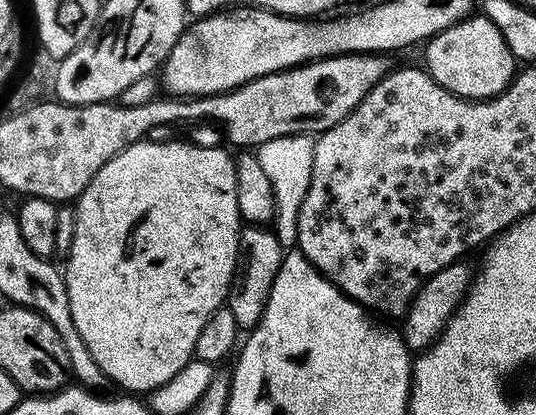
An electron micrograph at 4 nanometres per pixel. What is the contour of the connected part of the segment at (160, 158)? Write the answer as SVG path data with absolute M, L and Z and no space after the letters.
M145 140L136 142L132 146L127 146L122 152L118 152L118 156L114 156L106 164L102 164L102 168L94 176L94 180L90 180L90 184L82 191L78 201L75 203L76 208L76 231L74 232L74 240L70 252L66 256L68 262L68 270L63 271L64 283L68 286L68 295L70 296L70 312L74 315L74 328L78 328L82 341L86 343L86 348L90 348L90 356L94 356L94 360L98 360L98 368L102 368L102 372L108 378L109 383L121 386L124 392L140 392L136 390L144 390L143 392L151 392L158 389L162 384L166 384L166 380L170 380L178 372L182 372L182 368L187 362L193 361L196 353L196 341L198 335L202 333L202 328L206 324L206 320L210 320L210 316L215 310L221 309L225 305L228 297L228 287L232 285L232 274L236 271L236 253L238 252L238 240L242 229L242 219L240 217L240 209L238 208L238 188L236 187L236 163L233 155L223 145L220 146L195 146L192 142L152 142L153 140Z

